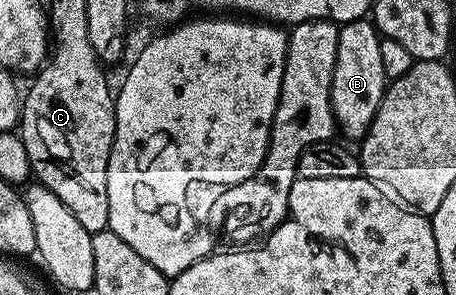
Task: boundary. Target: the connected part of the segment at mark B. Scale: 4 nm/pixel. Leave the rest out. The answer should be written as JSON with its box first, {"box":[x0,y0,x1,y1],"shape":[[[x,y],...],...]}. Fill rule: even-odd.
{"box":[331,19,389,141],"shape":[[[370,19],[354,20],[342,25],[337,38],[337,62],[333,66],[333,86],[331,87],[331,109],[335,115],[335,122],[340,133],[348,136],[348,141],[362,141],[367,135],[369,126],[381,106],[381,98],[387,93],[389,79],[381,64],[381,37],[378,28]]]}

